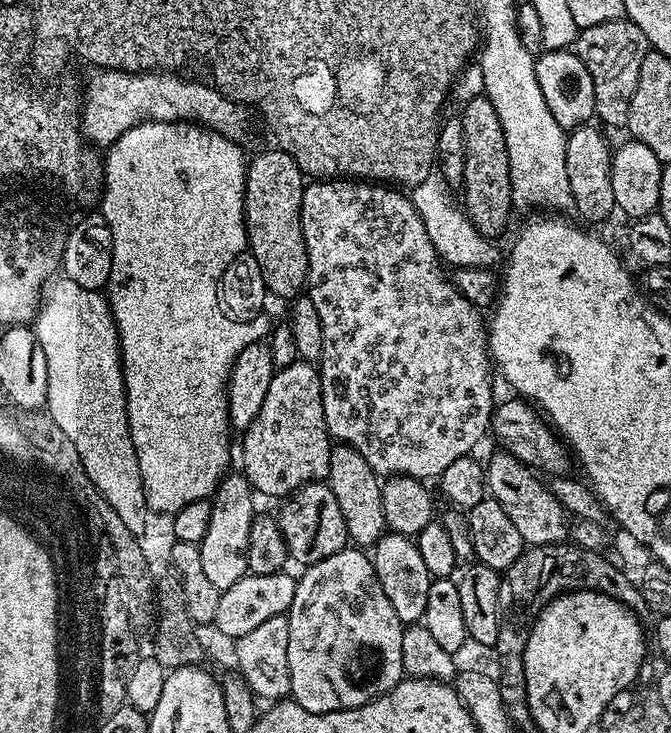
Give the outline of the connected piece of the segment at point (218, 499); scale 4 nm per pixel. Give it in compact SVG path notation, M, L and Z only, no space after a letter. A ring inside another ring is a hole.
M225 475L216 486L216 491L211 497L210 527L206 530L206 538L202 538L198 545L206 578L210 578L210 582L214 582L214 586L221 590L234 586L234 582L238 582L238 578L242 578L249 571L248 547L254 519L254 489L244 475L232 475Z

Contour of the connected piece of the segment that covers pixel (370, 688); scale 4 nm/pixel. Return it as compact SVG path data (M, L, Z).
M349 546L338 554L330 554L330 558L322 558L322 562L307 565L301 572L304 573L299 573L294 602L286 613L290 626L291 699L311 712L350 710L368 704L405 679L402 666L405 625L400 623L394 606L390 606L390 598L382 591L371 559L361 549Z

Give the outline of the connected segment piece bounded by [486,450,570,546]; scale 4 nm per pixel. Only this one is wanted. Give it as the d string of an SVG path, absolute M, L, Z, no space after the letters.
M496 450L486 460L486 488L491 499L506 510L506 518L514 522L525 545L562 544L569 539L570 516L558 499L551 493L549 485L518 458L503 450Z

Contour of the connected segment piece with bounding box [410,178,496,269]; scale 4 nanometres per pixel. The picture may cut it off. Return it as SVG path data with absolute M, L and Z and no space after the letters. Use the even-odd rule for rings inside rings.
M429 178L416 185L410 192L412 205L418 210L426 226L426 234L430 234L430 242L434 242L436 255L453 269L492 268L496 260L496 248L492 245L495 243L489 237L483 236L470 222L457 193L455 196L448 188L451 188L449 181L443 178Z

